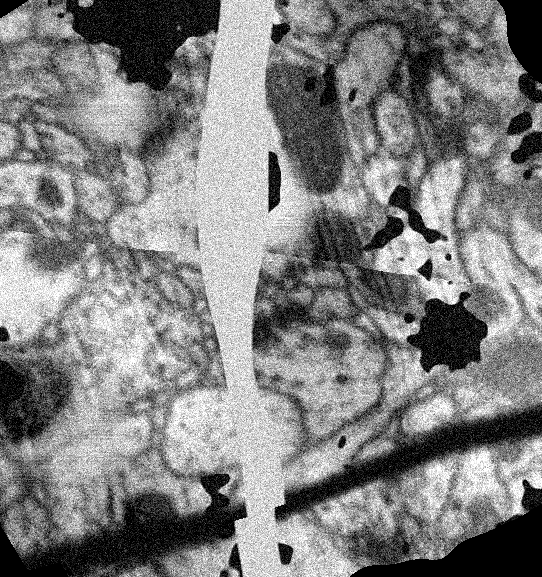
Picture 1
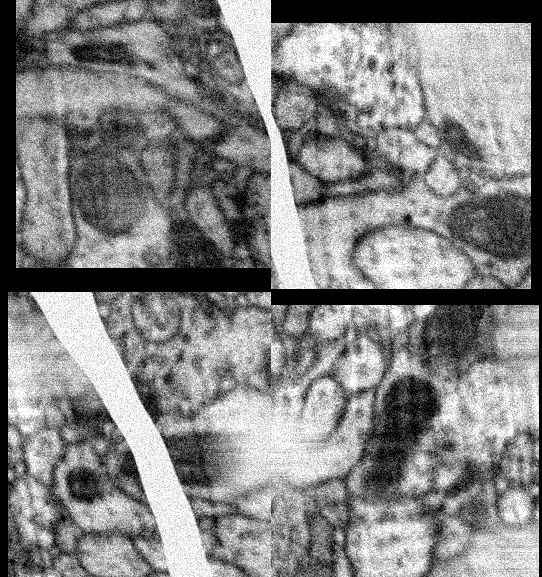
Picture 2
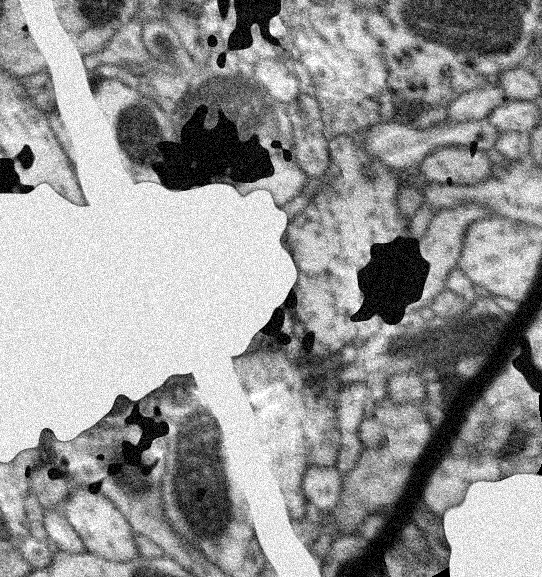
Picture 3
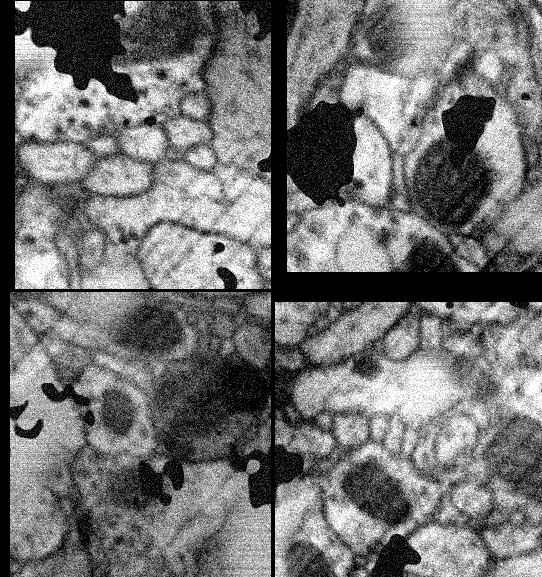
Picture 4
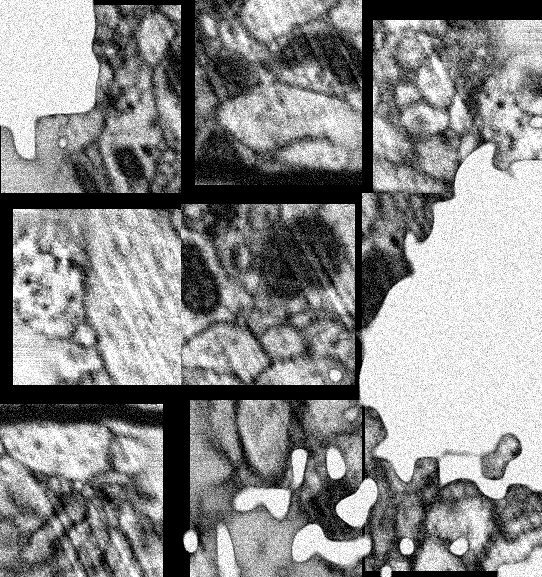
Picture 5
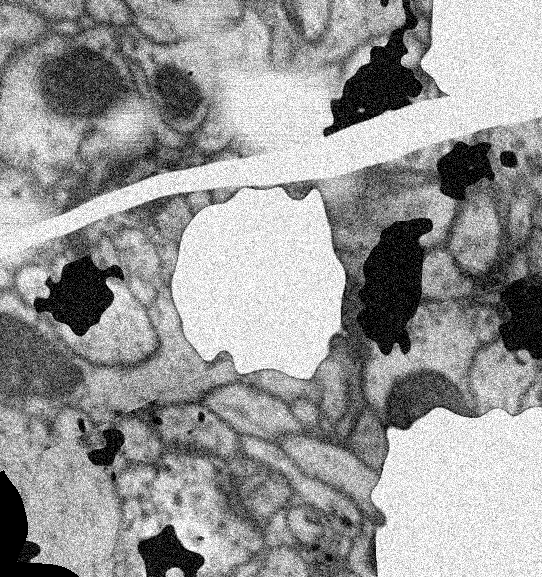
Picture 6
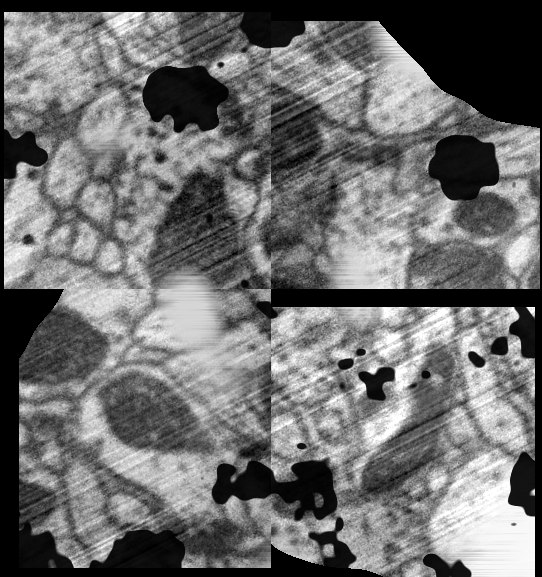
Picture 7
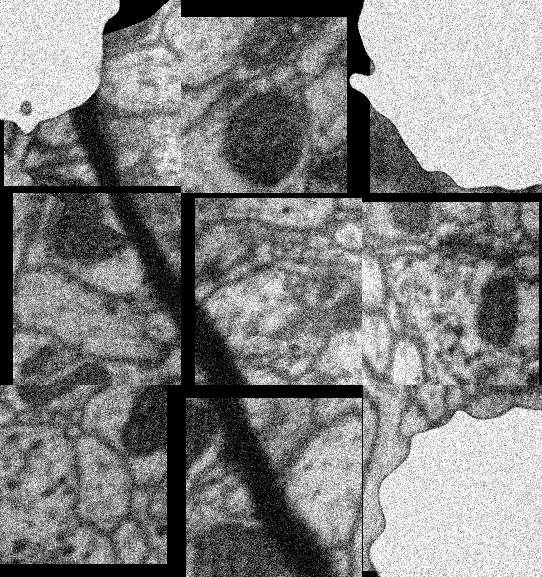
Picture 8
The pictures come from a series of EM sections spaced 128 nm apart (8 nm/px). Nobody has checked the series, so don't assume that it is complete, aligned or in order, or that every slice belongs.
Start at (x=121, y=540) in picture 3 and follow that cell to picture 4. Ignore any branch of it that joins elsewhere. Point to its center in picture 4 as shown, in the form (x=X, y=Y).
(x=364, y=153)

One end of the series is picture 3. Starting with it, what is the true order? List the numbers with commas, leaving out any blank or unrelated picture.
3, 7, 4, 8, 5, 6, 2, 1

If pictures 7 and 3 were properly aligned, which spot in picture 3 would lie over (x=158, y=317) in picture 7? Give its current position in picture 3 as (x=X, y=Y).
(x=87, y=530)

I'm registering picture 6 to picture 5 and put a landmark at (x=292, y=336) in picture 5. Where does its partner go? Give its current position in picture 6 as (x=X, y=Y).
(x=78, y=8)

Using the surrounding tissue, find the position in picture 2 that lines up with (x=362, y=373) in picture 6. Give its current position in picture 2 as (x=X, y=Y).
(x=180, y=219)

